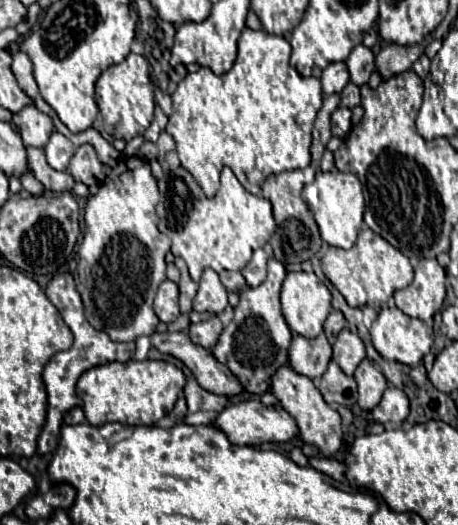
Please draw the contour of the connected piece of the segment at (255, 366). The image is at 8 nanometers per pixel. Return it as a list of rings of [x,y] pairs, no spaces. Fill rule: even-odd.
[[[269,258],[267,266],[269,266],[267,280],[257,288],[241,292],[239,306],[235,308],[235,318],[223,330],[219,344],[213,348],[213,356],[221,360],[239,378],[245,392],[259,396],[269,390],[271,374],[279,366],[289,362],[287,350],[291,340],[291,330],[281,314],[281,302],[279,302],[279,290],[287,272],[277,258]]]

